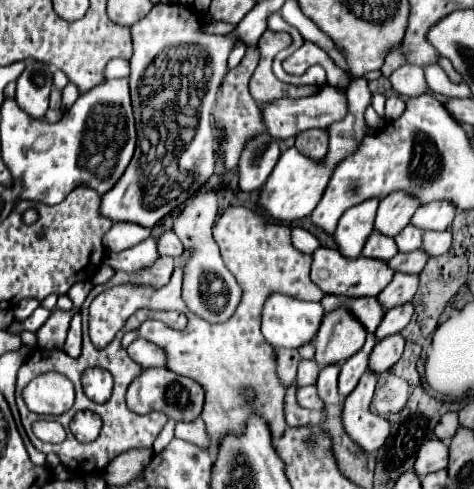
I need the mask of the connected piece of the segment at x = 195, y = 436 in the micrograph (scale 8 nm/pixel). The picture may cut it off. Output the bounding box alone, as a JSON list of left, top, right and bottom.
[176,418,210,450]

